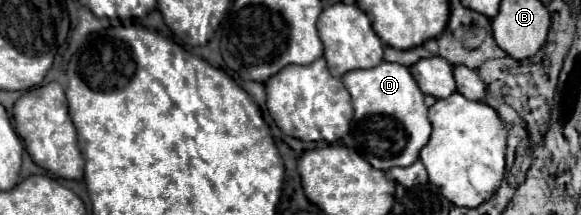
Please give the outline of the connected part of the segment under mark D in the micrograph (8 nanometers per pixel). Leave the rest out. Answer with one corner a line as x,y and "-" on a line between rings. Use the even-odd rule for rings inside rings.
382,61
380,65
364,71
350,71
342,77
348,93
352,95
354,119
350,135
356,141
356,151
376,169
388,171
390,167
412,165
422,147
430,139
430,121
426,117
428,107
424,105
424,93
410,75
408,67
400,63

